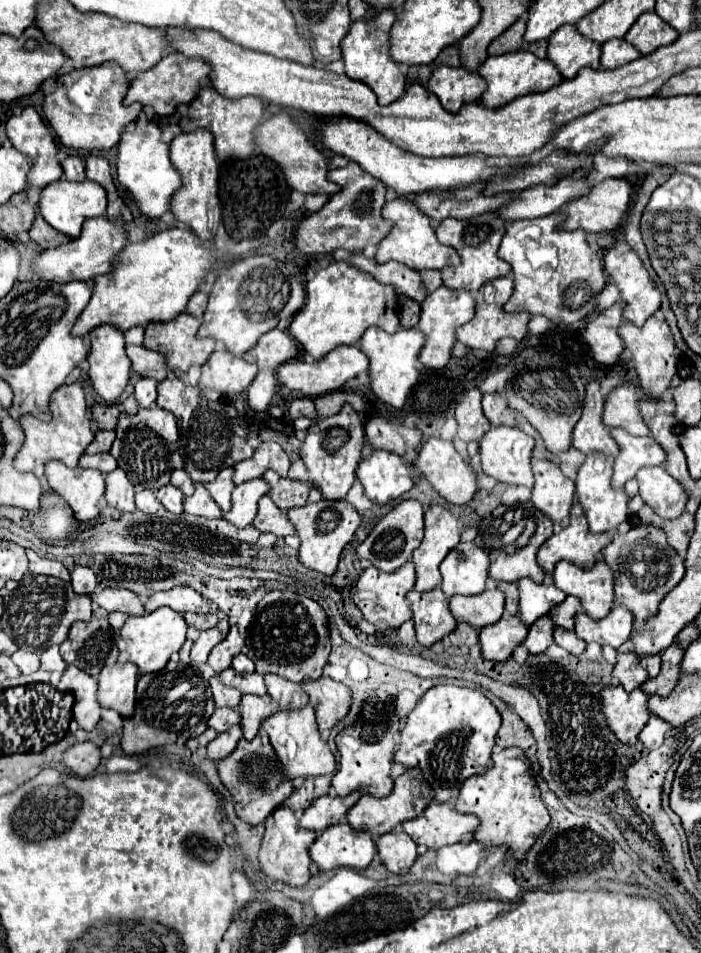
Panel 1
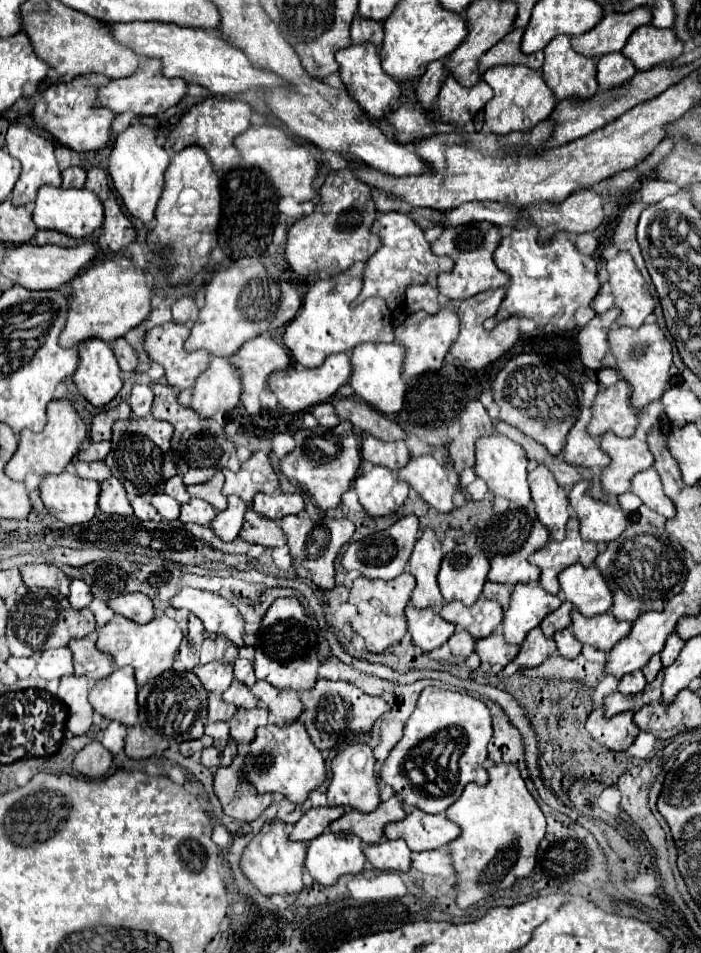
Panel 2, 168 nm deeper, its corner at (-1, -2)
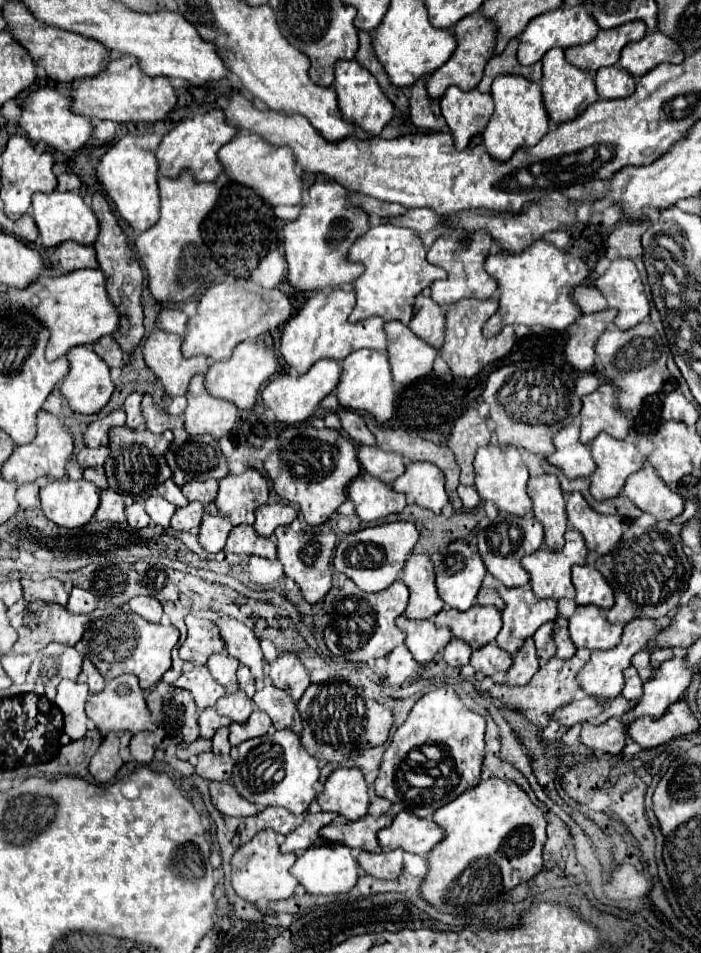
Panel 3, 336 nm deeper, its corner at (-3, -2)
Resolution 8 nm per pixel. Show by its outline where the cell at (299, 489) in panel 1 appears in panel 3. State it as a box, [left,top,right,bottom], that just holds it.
[254,503,298,537]

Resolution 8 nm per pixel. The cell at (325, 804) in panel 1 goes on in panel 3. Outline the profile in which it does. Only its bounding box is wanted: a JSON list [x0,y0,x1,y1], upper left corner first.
[282,813,338,853]

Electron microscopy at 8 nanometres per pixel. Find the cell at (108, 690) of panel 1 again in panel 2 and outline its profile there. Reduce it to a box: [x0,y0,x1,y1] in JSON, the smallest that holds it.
[90,667,138,725]

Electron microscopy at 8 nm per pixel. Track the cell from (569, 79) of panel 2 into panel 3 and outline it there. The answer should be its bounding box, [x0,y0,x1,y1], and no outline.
[540,47,598,123]

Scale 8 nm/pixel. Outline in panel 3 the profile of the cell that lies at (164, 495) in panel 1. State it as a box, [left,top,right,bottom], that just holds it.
[146,495,176,529]

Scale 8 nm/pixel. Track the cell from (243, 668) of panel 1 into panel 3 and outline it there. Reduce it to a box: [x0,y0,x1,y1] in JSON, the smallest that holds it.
[238,665,256,697]

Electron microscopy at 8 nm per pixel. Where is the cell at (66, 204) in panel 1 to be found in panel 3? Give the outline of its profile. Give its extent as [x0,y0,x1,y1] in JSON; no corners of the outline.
[32,191,100,247]

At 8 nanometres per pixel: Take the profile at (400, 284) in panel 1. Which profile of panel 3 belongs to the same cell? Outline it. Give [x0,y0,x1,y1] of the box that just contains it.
[410,293,446,347]

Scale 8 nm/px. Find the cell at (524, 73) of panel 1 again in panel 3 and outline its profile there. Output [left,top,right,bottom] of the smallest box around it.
[482,75,550,161]

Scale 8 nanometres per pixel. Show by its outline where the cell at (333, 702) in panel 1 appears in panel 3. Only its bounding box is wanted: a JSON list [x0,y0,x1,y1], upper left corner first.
[298,681,394,763]

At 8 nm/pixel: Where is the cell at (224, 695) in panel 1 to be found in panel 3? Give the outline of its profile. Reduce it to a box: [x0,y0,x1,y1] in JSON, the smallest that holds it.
[198,707,230,739]

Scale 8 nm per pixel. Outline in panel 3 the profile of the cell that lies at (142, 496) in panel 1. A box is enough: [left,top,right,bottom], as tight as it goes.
[126,501,150,529]

